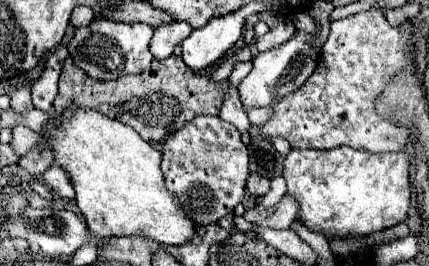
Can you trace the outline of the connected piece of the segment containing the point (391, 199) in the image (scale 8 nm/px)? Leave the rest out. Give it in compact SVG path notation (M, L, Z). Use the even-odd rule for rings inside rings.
M351 147L291 151L285 157L287 191L299 201L299 219L325 237L371 235L407 219L411 205L409 155L367 153Z

